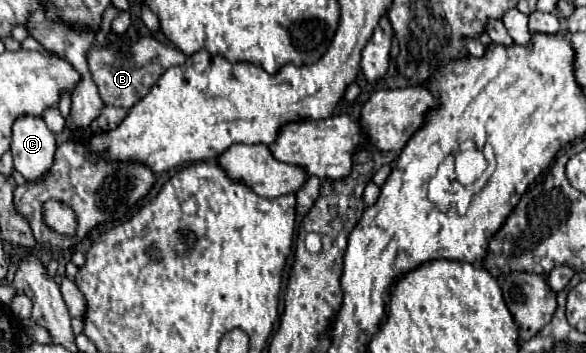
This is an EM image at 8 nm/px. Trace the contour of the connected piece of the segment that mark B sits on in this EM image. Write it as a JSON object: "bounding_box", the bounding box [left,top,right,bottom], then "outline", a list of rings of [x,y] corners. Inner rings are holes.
{"bounding_box":[88,37,188,109],"outline":[[[140,37],[136,43],[132,43],[128,47],[128,51],[130,51],[128,59],[116,55],[116,51],[112,51],[110,47],[100,47],[100,45],[90,49],[90,53],[88,53],[90,73],[94,77],[94,83],[98,85],[100,99],[106,105],[130,109],[134,103],[138,103],[150,91],[150,87],[158,81],[158,77],[168,67],[180,65],[180,63],[184,63],[188,59],[180,49],[164,45],[154,37]]]}

